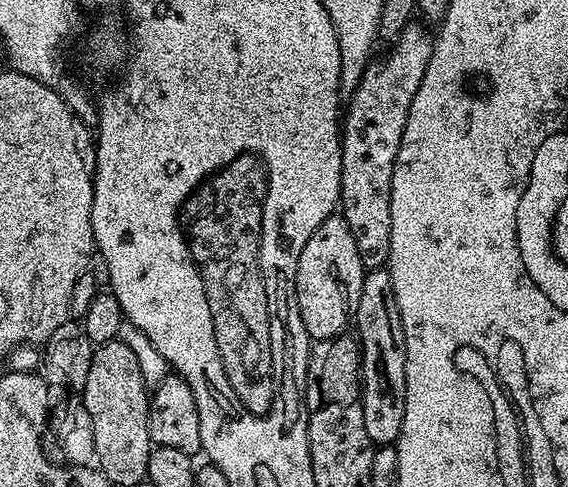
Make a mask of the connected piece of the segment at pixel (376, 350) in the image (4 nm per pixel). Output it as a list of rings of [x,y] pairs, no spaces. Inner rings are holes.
[[[387,267],[373,268],[365,271],[364,281],[362,282],[362,294],[358,298],[358,306],[354,317],[354,332],[358,337],[361,354],[360,354],[360,371],[362,373],[362,395],[364,397],[364,405],[362,406],[362,418],[366,426],[366,434],[372,439],[373,445],[376,446],[392,446],[395,445],[396,439],[400,436],[402,430],[402,418],[406,414],[406,354],[404,353],[404,335],[402,334],[402,322],[400,321],[400,311],[398,310],[398,302],[394,298],[394,282],[390,278]]]

